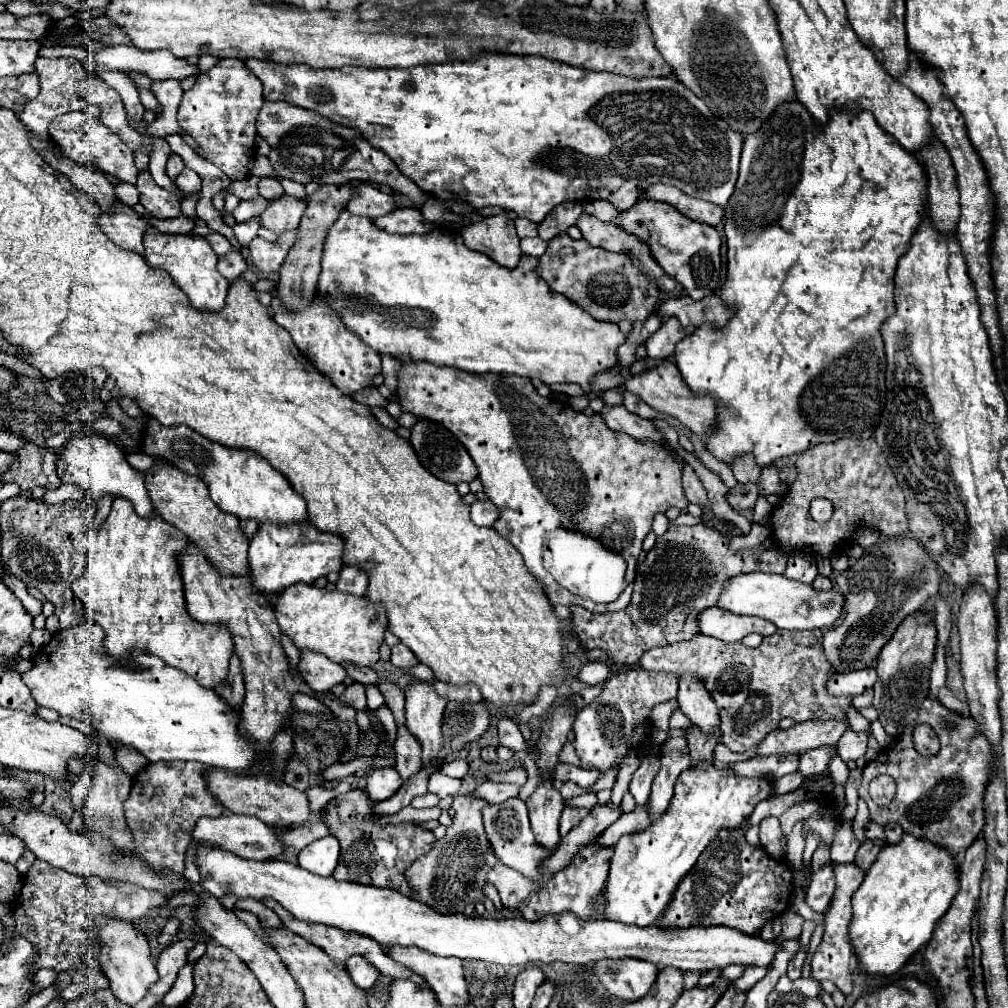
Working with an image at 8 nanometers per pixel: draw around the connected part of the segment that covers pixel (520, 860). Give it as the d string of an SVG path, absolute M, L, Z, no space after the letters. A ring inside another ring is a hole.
M511 798L511 800L503 802L503 804L487 804L483 808L483 824L485 824L487 838L489 838L495 854L497 854L497 858L503 864L519 870L527 878L537 878L539 876L537 866L545 856L549 856L549 852L543 850L533 838L533 832L529 828L525 802L521 802L519 798Z

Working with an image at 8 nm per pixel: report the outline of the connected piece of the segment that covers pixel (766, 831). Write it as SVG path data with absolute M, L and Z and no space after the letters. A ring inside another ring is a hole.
M765 818L759 824L761 846L775 860L780 861L787 853L787 839L784 837L777 818Z

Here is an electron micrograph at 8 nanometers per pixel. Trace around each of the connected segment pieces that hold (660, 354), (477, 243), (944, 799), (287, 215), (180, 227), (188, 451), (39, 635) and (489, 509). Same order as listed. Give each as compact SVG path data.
M669 318L667 322L661 324L661 328L645 342L647 356L653 360L669 358L675 350L675 344L687 336L687 330L679 324L679 320Z
M507 214L487 216L481 222L463 228L463 240L467 248L487 254L503 268L513 270L521 260L519 236Z
M925 700L919 708L917 722L929 724L931 728L939 730L941 750L935 756L923 756L913 746L913 728L915 724L907 726L901 738L907 742L895 742L893 748L887 750L887 762L881 762L881 774L889 774L897 782L897 796L889 802L889 806L877 806L867 788L869 780L873 780L871 772L865 772L863 784L859 788L861 798L867 802L871 820L887 826L899 824L905 832L927 838L933 844L945 848L953 858L961 854L963 848L971 846L983 830L983 792L989 782L989 758L991 746L979 734L977 724L973 718L961 718L959 714L947 710L937 700Z
M285 194L283 198L275 198L275 202L269 202L267 210L261 214L261 226L277 234L295 230L299 226L305 208L307 208L307 200L299 200L289 194Z
M183 214L177 216L177 218L149 218L147 219L149 224L155 228L159 228L159 232L165 232L165 234L187 234L193 230L193 220L185 218Z
M151 418L143 434L143 452L177 466L187 474L199 476L203 482L207 482L211 500L223 512L233 514L239 520L255 520L259 524L271 522L277 526L289 526L307 520L305 498L299 498L287 478L251 450L227 448L203 438L185 424L161 426Z
M43 628L43 630L33 630L33 634L31 634L31 644L33 644L33 648L45 646L49 640L51 640L51 634L49 634L47 628Z
M475 500L469 508L471 508L471 522L477 526L491 528L499 516L499 510L489 500Z

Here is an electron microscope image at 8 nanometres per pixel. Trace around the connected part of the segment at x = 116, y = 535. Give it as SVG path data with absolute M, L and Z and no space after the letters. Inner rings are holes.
M115 498L111 506L111 514L101 524L97 532L95 544L87 550L85 572L71 584L73 592L83 600L87 614L103 628L103 652L121 662L129 662L133 652L151 652L167 666L173 666L187 676L195 678L205 688L217 688L227 680L229 658L233 654L231 634L223 626L201 624L195 622L185 610L183 598L183 580L179 574L179 566L175 562L175 554L189 544L189 538L167 524L159 514L151 518L141 518L135 514L133 504L125 498Z

